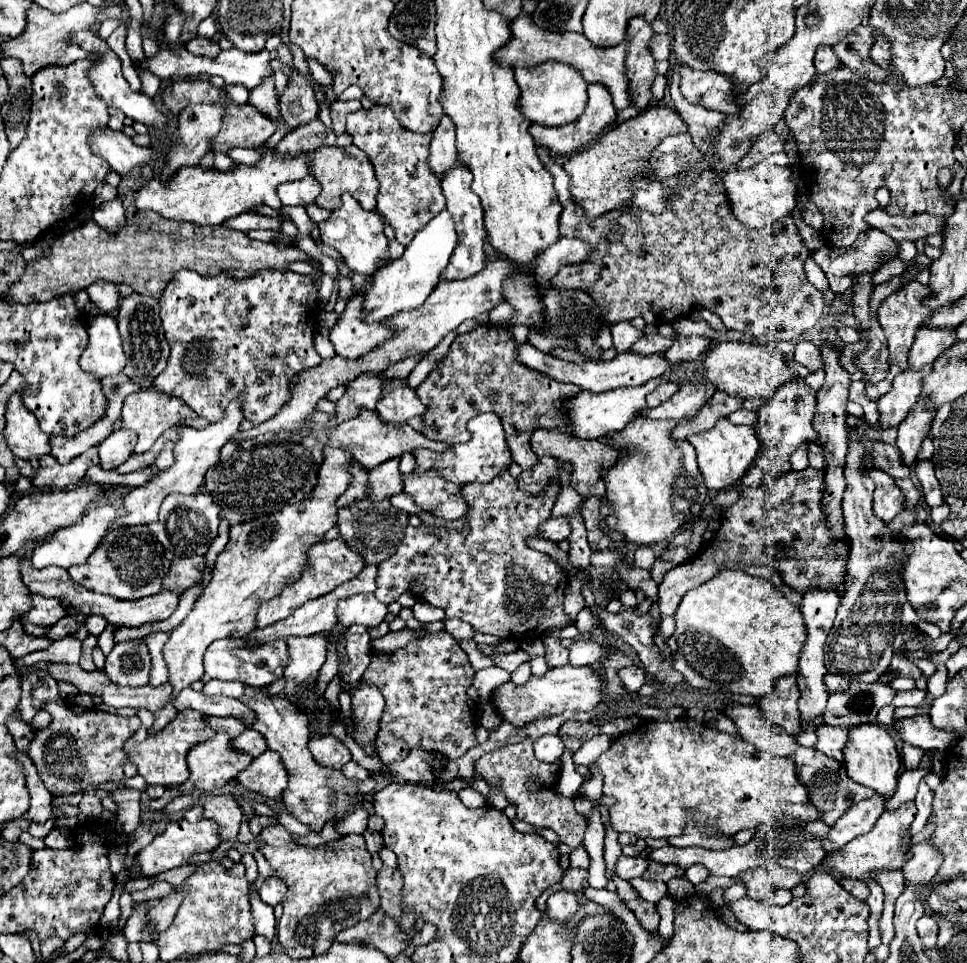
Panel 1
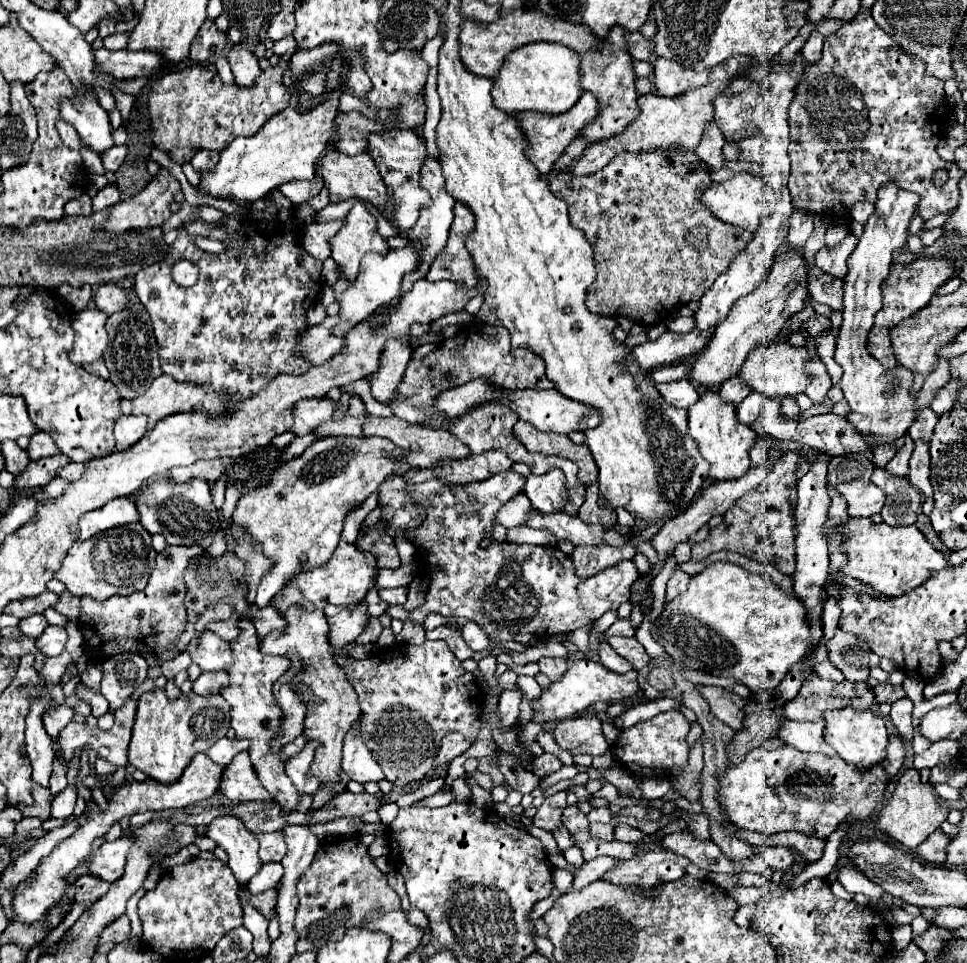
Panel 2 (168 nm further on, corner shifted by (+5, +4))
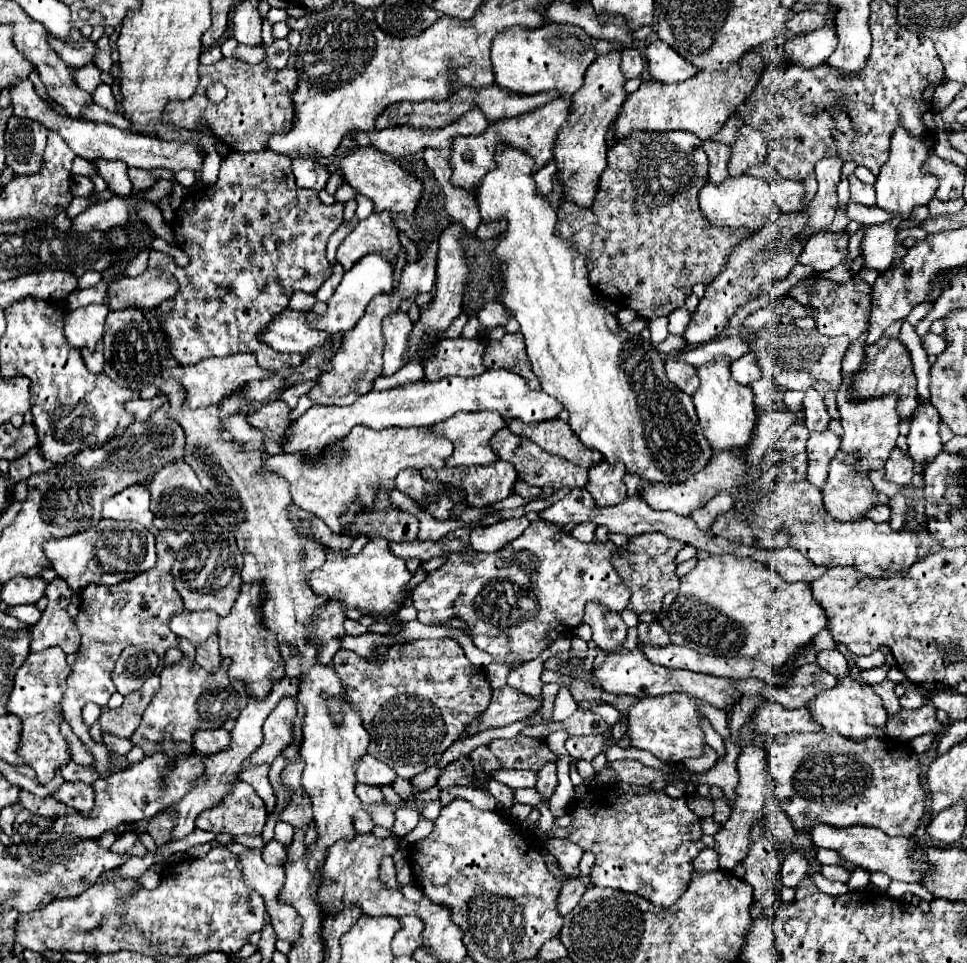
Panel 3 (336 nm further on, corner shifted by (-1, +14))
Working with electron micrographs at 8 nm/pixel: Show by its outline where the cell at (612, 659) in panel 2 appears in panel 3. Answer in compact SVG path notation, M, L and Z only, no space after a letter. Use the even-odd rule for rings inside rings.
M588 606L584 614L584 622L592 628L592 640L598 648L606 652L622 650L622 642L626 638L628 626L622 622L618 614L604 614L600 606Z

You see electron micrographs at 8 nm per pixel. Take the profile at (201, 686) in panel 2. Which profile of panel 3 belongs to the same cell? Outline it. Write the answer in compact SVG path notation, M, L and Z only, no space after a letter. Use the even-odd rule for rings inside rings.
M210 638L204 646L198 648L196 664L200 664L206 672L214 674L220 668L220 654L218 654L218 638Z

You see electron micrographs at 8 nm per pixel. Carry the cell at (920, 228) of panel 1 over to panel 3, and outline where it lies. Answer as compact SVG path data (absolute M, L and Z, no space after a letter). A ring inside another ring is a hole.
M850 176L850 198L856 204L864 204L864 206L876 206L876 190L870 184L860 182L856 176Z

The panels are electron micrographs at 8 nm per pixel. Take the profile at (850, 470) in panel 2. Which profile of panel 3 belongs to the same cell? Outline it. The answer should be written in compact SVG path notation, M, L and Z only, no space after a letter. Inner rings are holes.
M840 454L830 462L830 474L828 474L826 486L822 488L822 498L824 498L824 506L828 514L832 514L836 520L842 520L842 522L854 522L854 520L866 518L868 510L874 508L878 502L878 496L868 478L868 472L848 470L848 462L840 460Z

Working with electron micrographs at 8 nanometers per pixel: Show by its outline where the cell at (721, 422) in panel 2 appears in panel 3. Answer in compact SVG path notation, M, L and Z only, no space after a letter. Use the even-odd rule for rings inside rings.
M710 362L708 366L700 366L698 368L700 388L692 396L700 426L714 452L746 448L752 440L752 430L756 426L752 390L748 386L740 386L736 380L732 380L728 366L730 366L730 362Z

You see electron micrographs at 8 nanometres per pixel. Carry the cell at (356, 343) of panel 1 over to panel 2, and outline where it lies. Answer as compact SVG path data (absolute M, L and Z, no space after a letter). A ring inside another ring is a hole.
M338 316L326 318L322 324L310 326L302 336L298 336L298 356L308 360L312 366L328 362L332 356L336 356L342 346L342 336L332 336L330 328L338 324Z

